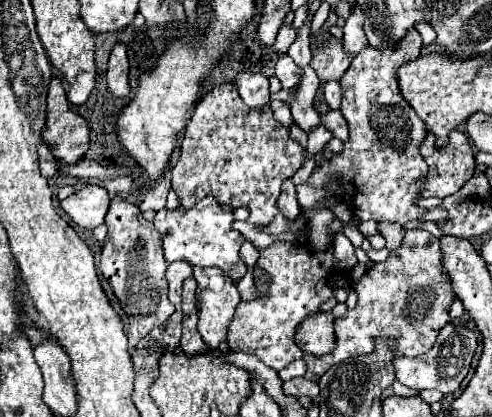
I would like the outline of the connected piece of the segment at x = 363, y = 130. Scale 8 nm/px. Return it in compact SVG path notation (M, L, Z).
M418 31L406 35L406 43L402 43L398 51L366 47L366 51L360 51L360 55L352 59L346 75L340 79L344 89L340 113L348 121L350 137L344 141L342 153L334 153L332 159L322 157L322 163L312 171L308 183L324 189L330 179L336 179L344 203L358 221L376 219L406 225L428 211L416 205L428 175L428 165L420 155L426 125L418 119L398 87L398 69L406 61L416 59L420 47L422 39Z

